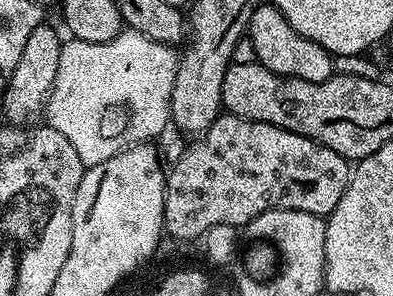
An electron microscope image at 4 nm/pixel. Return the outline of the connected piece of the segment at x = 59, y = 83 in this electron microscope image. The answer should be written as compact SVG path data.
M123 28L122 34L108 43L67 40L60 51L60 67L46 101L45 124L52 126L80 155L83 166L103 165L112 155L129 145L153 142L171 122L170 100L178 74L179 54L171 46L154 41L135 29Z

